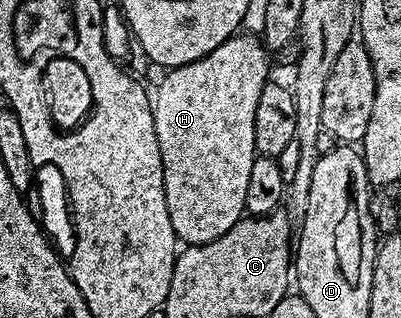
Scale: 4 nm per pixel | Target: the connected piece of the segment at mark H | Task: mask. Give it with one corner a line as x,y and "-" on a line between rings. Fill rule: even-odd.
234,34
227,42
215,46
215,50
211,50
211,54
207,54
190,64
168,69
163,86
155,89
155,95
152,97
151,103
153,105
153,121
155,122
155,138
159,142
159,154
163,162
163,186
165,187
167,214
171,214
171,226
182,245
188,246
190,244
211,242
215,238
227,234
227,230
231,230
231,226
238,224
246,215
247,181
251,175
253,158
258,155
255,146
255,110
259,110
259,98
263,94
265,85
270,83
271,80
271,76
269,76
269,59
271,59
271,53
268,47
256,35

